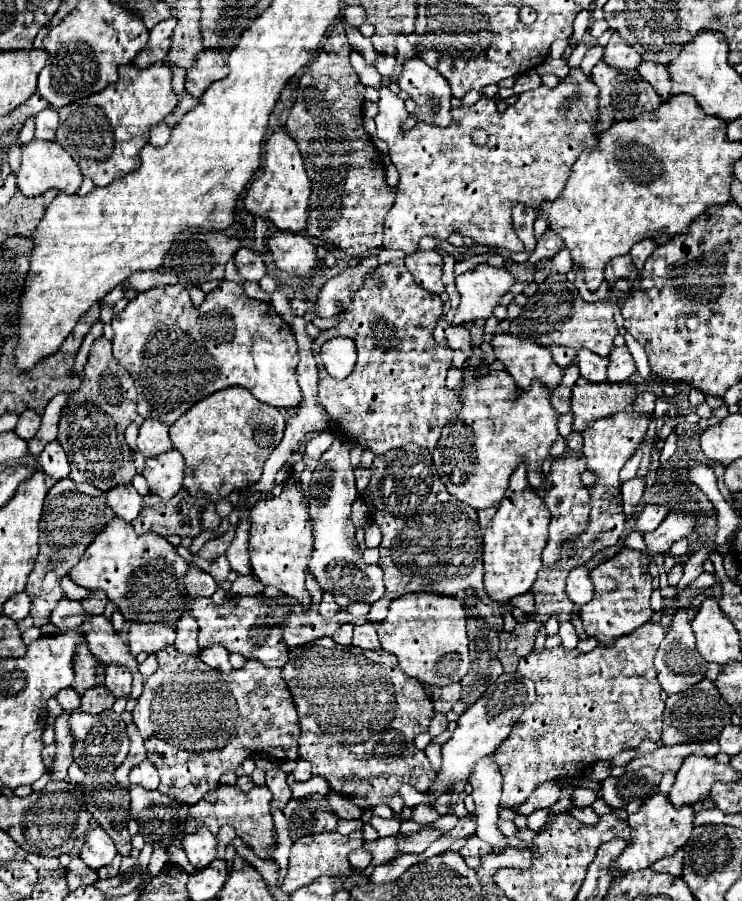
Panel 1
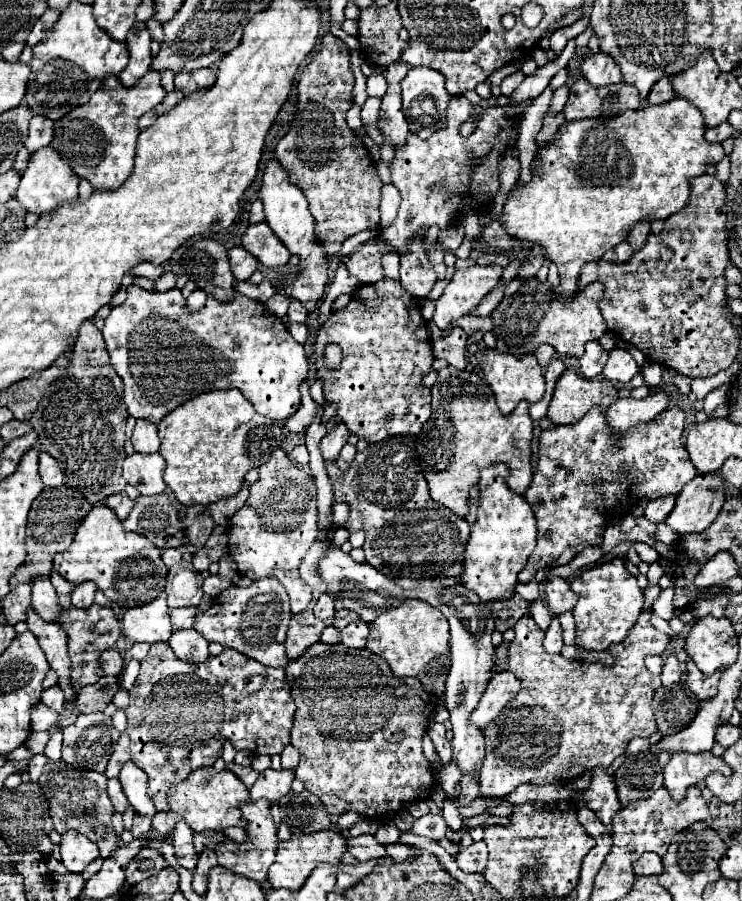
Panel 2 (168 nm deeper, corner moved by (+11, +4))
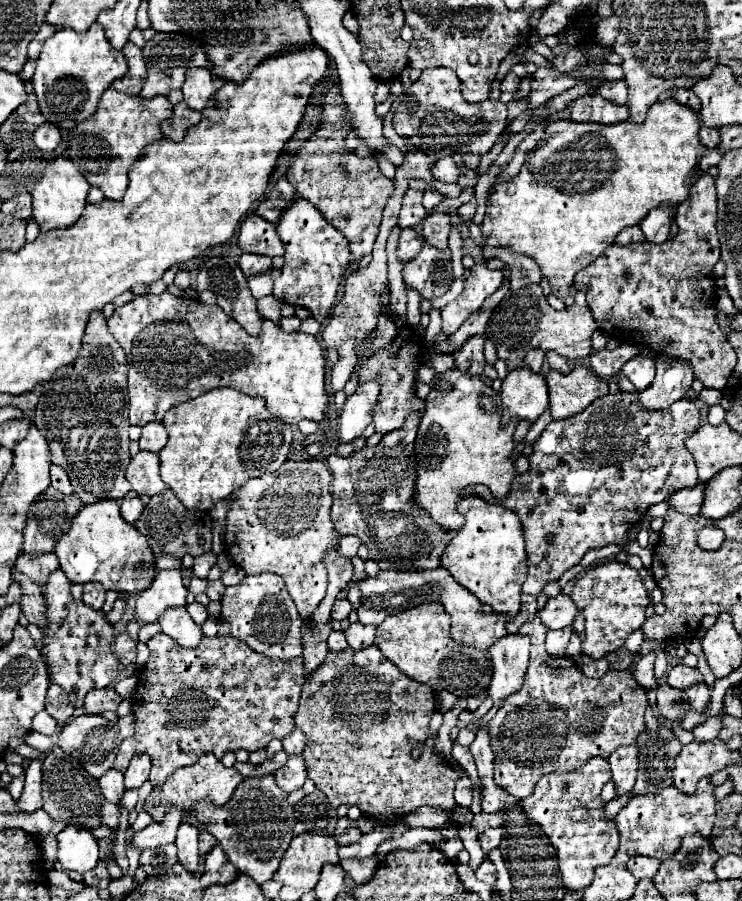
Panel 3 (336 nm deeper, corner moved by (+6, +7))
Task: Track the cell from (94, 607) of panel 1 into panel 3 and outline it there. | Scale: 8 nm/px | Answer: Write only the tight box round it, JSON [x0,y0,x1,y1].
[82,582,106,608]

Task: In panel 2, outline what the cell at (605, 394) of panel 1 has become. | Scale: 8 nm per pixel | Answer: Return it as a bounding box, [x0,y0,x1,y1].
[547,369,617,425]

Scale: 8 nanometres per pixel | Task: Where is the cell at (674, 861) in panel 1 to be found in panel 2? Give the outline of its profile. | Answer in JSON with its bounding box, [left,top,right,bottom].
[633,853,663,875]

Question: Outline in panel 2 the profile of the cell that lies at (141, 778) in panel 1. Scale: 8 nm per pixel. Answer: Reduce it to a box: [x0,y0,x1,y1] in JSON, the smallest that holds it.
[119,761,157,817]

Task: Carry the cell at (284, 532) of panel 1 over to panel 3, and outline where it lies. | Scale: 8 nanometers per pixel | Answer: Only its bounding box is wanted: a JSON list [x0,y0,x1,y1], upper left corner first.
[226,460,340,618]

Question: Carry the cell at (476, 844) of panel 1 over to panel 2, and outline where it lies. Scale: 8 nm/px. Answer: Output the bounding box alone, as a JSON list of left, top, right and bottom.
[457,841,487,873]

